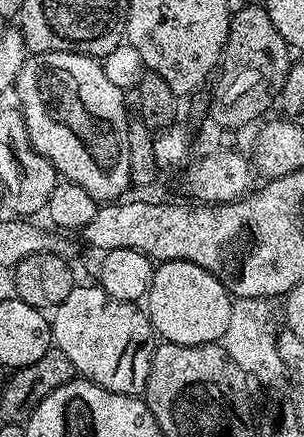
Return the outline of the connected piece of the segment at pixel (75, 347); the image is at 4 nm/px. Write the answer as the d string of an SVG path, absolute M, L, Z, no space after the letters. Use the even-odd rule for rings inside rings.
M75 286L67 298L51 312L53 344L67 358L71 358L71 366L78 377L89 380L93 384L103 386L115 394L141 396L147 386L147 374L151 374L151 358L159 343L153 331L148 315L141 312L136 303L128 300L111 298L100 286L81 288Z

